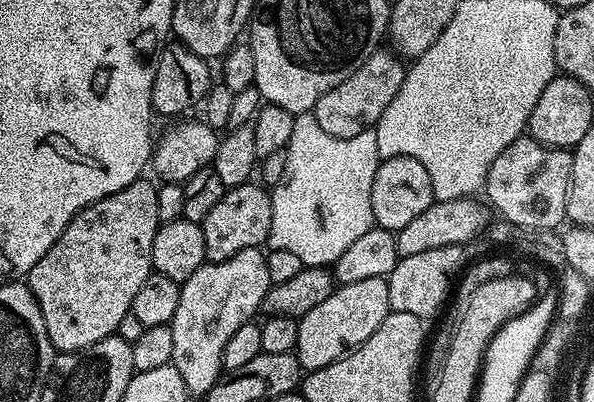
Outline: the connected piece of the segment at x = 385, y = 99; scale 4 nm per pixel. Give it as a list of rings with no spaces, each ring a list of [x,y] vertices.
[[[380,46],[376,52],[369,54],[369,58],[365,58],[360,68],[345,78],[345,82],[321,94],[313,109],[317,126],[321,126],[325,134],[333,134],[333,138],[353,138],[366,128],[374,128],[381,114],[385,114],[385,106],[389,106],[397,90],[401,90],[401,82],[405,77],[407,68],[404,61],[394,51]]]

